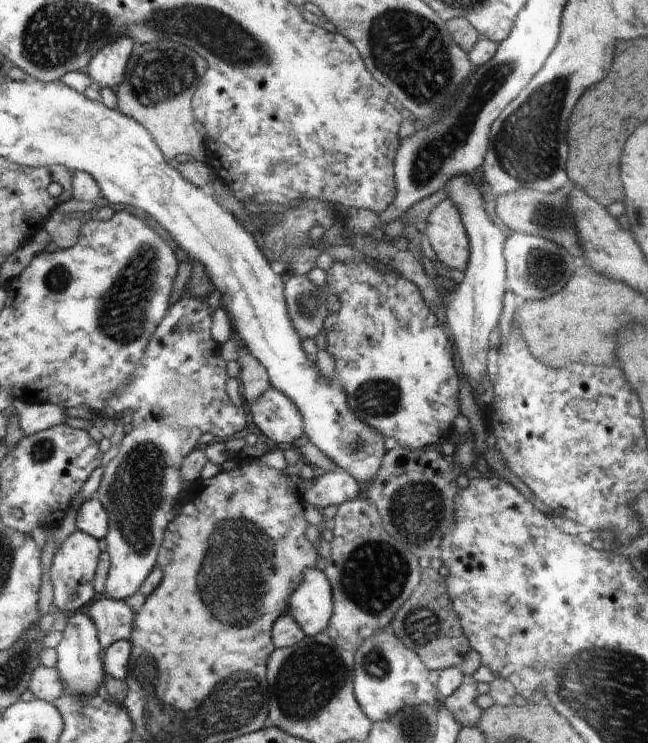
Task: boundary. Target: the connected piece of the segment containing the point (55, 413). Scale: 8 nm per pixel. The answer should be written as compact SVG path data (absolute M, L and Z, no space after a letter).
M15 399L12 408L18 415L24 437L42 432L62 422L72 422L66 417L64 409L52 403L25 403Z

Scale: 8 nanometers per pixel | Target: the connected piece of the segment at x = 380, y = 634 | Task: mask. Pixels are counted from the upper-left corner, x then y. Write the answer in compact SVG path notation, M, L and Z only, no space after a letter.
M390 629L378 631L367 638L354 654L353 691L360 708L373 723L390 720L404 708L437 705L437 690L429 679L430 669Z

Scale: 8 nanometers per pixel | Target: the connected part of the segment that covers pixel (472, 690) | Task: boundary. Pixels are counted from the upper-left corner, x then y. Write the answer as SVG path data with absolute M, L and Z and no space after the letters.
M468 680L462 683L442 704L446 705L456 720L463 726L464 722L478 727L478 719L482 714L482 709L476 705L476 697L479 695L476 690L476 683Z

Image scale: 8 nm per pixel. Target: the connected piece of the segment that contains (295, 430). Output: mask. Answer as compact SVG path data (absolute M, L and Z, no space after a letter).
M270 387L251 405L256 426L276 444L293 444L304 434L304 421L298 407L283 393Z

